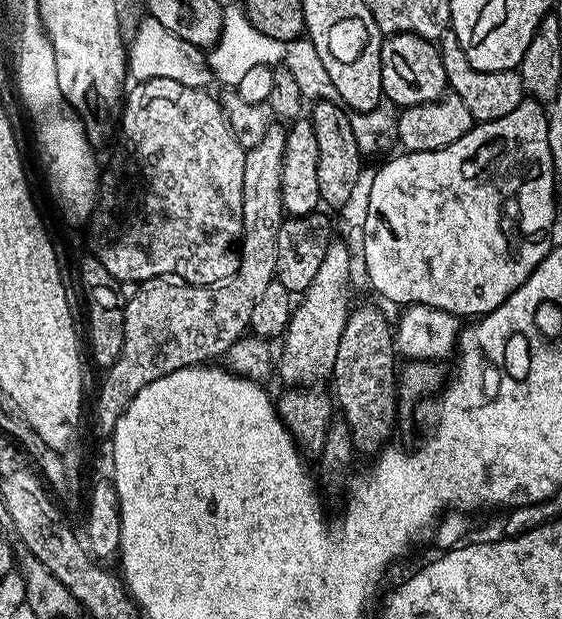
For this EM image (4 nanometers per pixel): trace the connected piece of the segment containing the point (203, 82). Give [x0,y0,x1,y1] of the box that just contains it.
[127,16,213,89]

